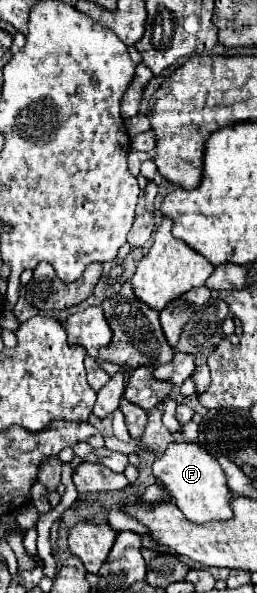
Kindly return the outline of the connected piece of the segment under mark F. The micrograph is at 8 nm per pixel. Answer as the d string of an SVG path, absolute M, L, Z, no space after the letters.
M183 442L183 444L169 444L167 450L159 460L153 464L155 478L167 486L173 494L175 504L195 524L205 524L211 520L229 520L233 516L233 510L229 506L231 502L231 490L227 486L227 478L219 466L219 462L205 452L199 444Z

